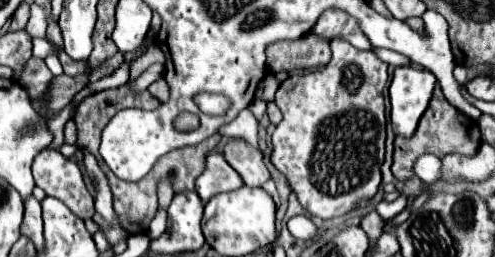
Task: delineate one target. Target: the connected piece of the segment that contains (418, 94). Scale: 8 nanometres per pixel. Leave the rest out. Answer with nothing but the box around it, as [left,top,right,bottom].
[389,67,437,137]

